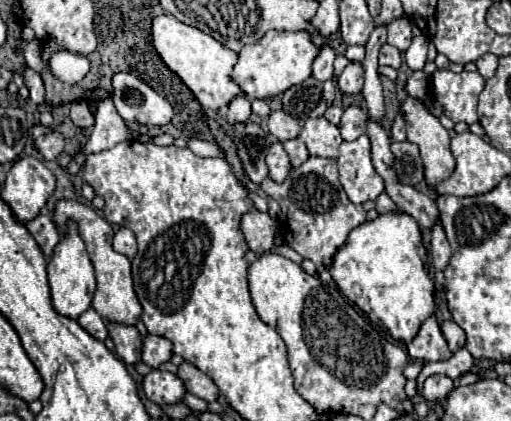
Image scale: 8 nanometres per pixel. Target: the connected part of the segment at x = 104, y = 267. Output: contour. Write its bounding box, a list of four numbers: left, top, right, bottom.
[53,199,141,325]

